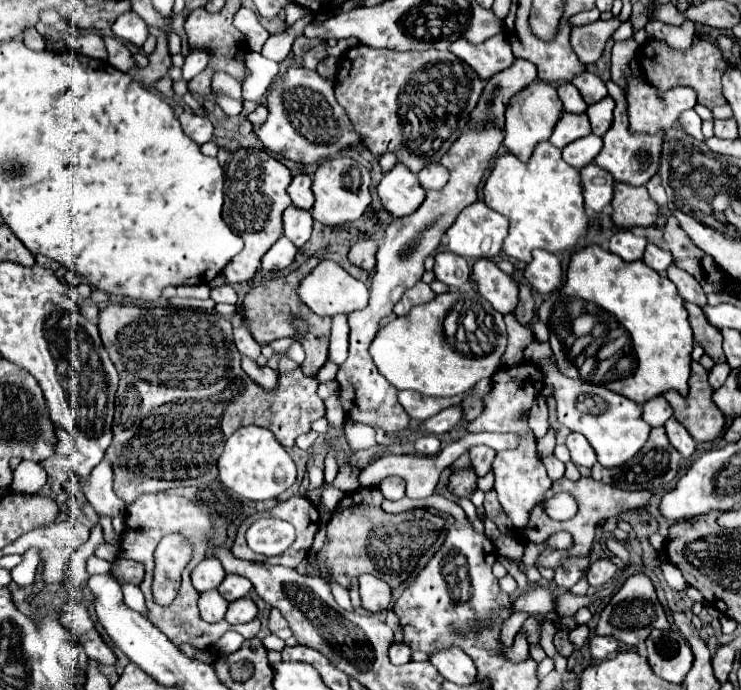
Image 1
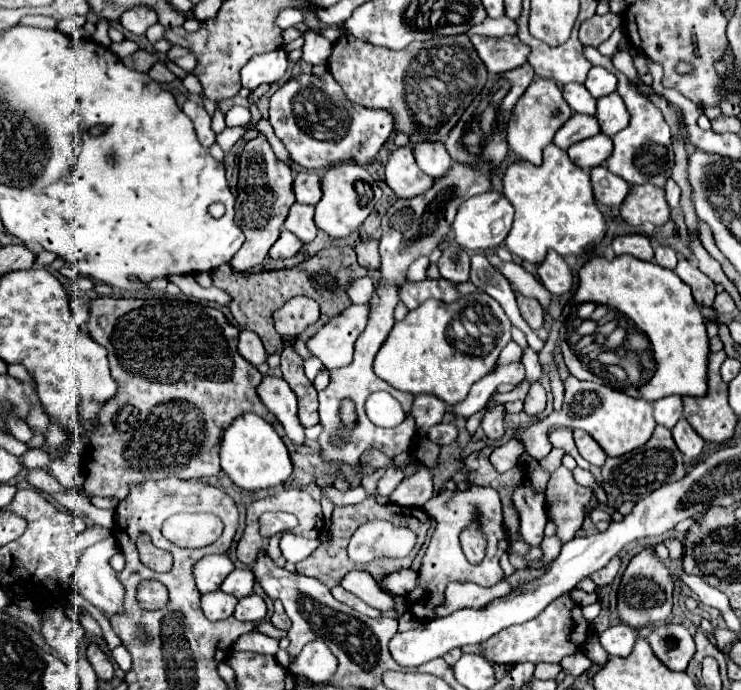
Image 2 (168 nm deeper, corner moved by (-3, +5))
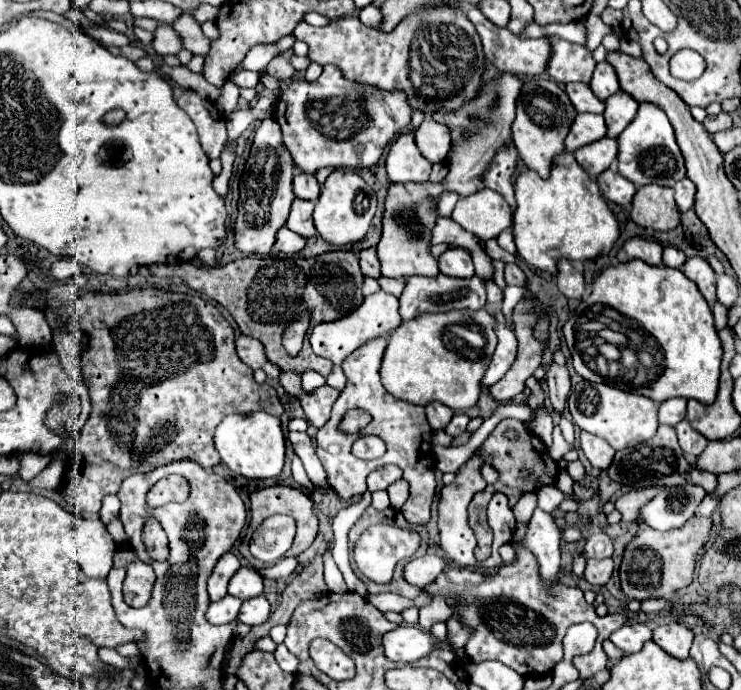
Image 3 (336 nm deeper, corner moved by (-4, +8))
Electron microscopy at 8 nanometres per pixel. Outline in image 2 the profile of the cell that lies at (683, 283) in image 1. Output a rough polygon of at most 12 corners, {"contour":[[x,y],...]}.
{"contour":[[682,258],[674,270],[700,306],[712,306],[714,282],[690,260]]}

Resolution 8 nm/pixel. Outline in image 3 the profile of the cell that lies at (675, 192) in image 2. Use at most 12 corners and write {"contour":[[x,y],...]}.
{"contour":[[687,177],[675,183],[681,213],[693,207],[695,185]]}

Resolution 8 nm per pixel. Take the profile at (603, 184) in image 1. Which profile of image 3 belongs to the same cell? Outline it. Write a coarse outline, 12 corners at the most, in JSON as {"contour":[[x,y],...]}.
{"contour":[[603,171],[597,185],[607,201],[631,203],[635,185],[617,171]]}

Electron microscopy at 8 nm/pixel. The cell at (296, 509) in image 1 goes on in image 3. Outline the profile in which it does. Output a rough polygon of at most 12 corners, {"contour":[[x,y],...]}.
{"contour":[[285,485],[251,493],[251,523],[241,555],[265,517],[287,513],[297,521],[289,555],[299,555],[319,533],[309,495]]}

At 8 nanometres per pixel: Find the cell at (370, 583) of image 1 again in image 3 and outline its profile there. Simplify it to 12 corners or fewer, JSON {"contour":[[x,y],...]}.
{"contour":[[427,553],[403,567],[403,579],[419,589],[435,581],[447,561]]}

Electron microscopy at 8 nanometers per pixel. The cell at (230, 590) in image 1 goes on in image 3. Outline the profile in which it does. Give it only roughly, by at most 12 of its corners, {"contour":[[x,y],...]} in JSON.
{"contour":[[241,567],[229,581],[229,593],[251,599],[263,593],[263,577]]}

